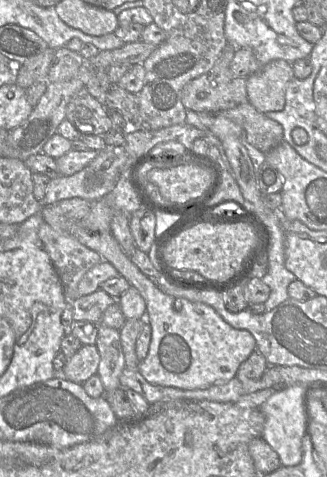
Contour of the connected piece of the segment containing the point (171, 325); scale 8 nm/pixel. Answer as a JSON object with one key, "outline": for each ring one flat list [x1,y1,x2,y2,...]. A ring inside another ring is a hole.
{"outline":[[56,203,42,207,41,214,44,222,55,231,69,235,99,253,145,300,145,319,151,326,151,341,147,356,139,362,138,371,149,383,183,390,223,384,236,376,239,366,256,350,256,341,250,332,231,327,211,306,164,293,153,279,132,263,111,231,91,232,83,228,79,220,60,214]]}

